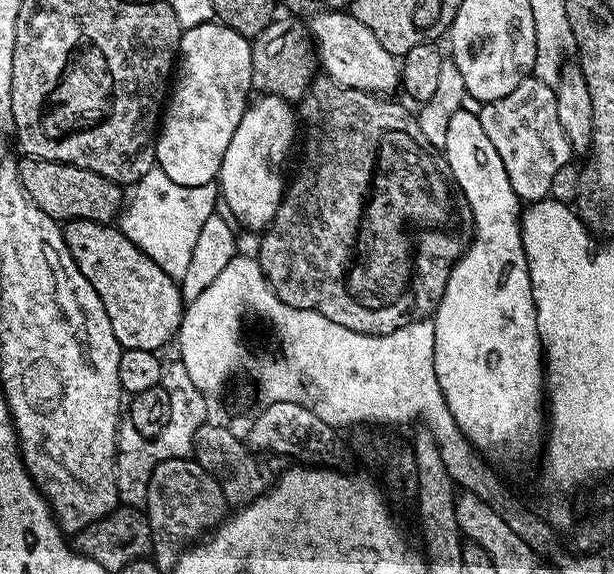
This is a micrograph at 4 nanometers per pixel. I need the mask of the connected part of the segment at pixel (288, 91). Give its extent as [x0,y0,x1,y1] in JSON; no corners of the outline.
[251,17,318,104]

